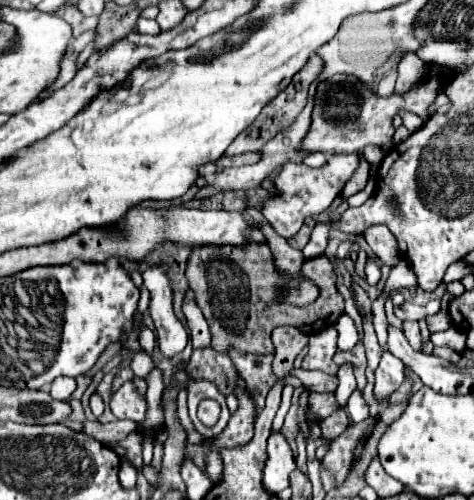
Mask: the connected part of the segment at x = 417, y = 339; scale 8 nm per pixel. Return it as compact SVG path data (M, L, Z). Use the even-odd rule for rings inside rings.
M404 321L403 331L410 344L416 351L422 351L423 343L421 342L420 329L417 321Z

